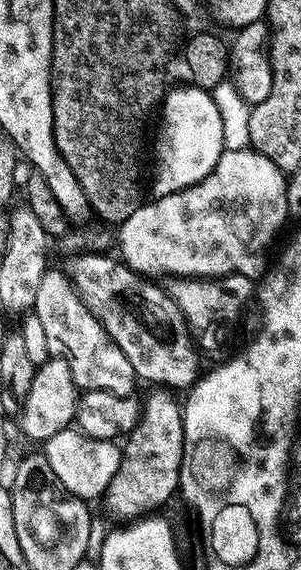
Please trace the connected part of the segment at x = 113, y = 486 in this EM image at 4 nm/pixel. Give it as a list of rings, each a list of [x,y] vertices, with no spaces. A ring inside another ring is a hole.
[[[156,388],[148,399],[143,399],[140,419],[136,427],[126,436],[128,443],[123,443],[118,472],[114,480],[110,480],[106,501],[116,514],[121,514],[124,520],[139,520],[151,515],[159,506],[164,506],[177,493],[180,485],[180,461],[184,451],[184,412],[177,395],[168,388]]]

